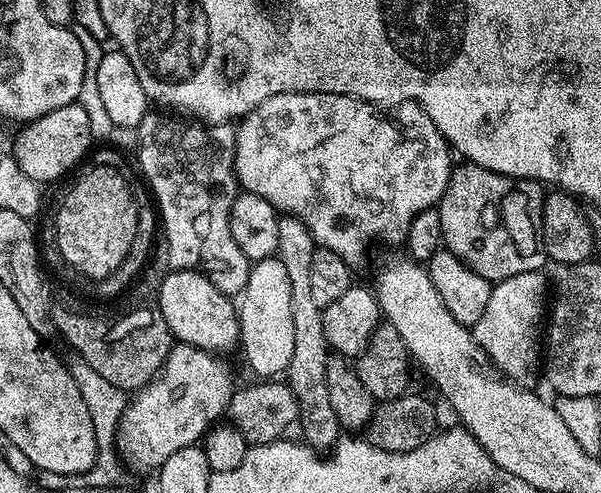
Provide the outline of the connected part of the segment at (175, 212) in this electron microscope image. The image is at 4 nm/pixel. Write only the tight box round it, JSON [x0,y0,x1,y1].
[135,113,251,297]

